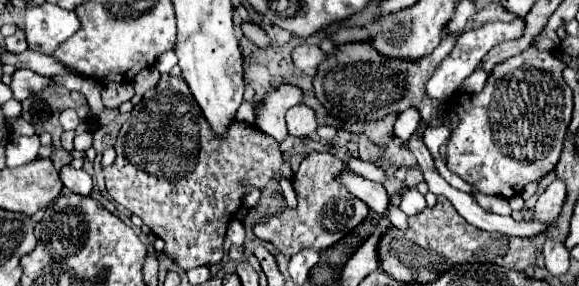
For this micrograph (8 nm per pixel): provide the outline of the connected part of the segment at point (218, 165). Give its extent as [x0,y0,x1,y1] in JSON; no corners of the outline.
[105,74,293,270]

